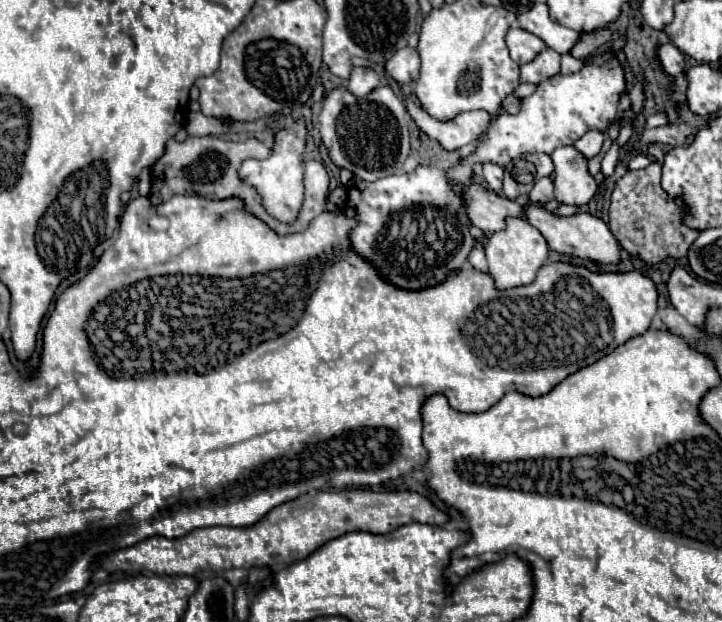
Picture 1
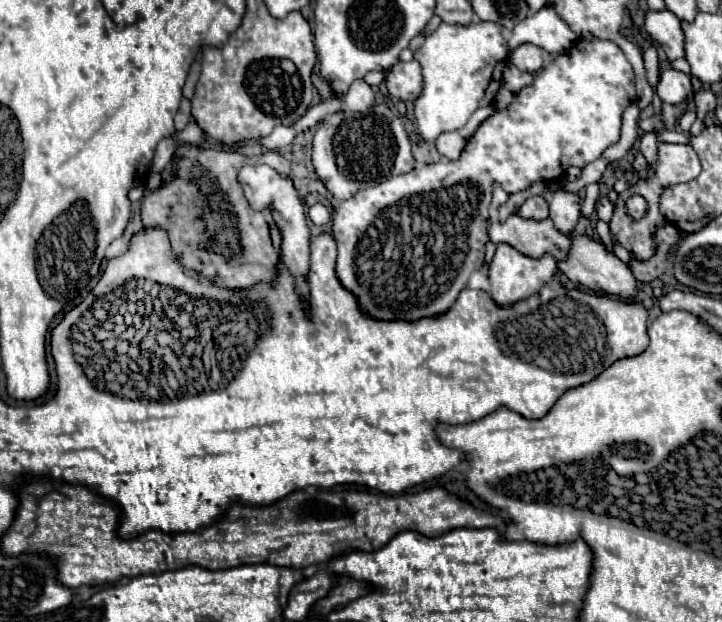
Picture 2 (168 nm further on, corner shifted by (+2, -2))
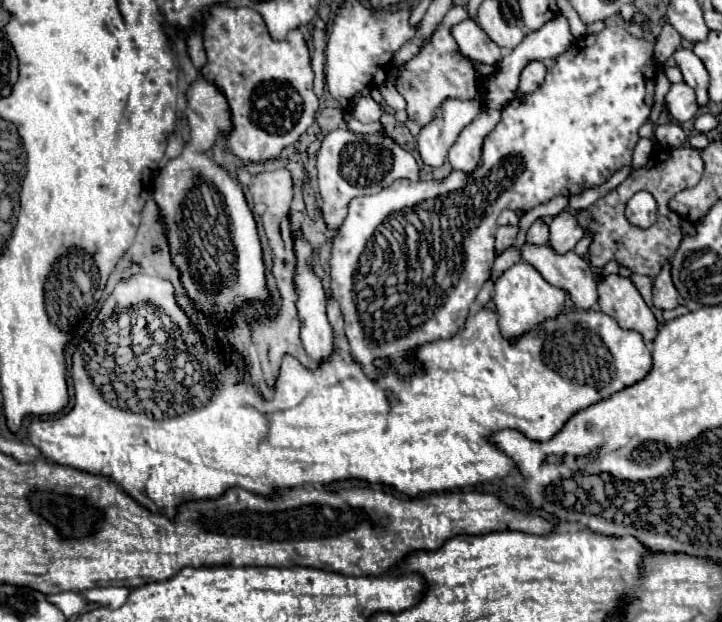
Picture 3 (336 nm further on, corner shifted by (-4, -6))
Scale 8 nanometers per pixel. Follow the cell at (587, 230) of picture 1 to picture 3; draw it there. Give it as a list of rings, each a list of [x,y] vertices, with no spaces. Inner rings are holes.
[[[612,274],[598,282],[598,308],[616,318],[620,328],[636,330],[642,334],[648,346],[652,344],[658,332],[658,322],[628,278]]]

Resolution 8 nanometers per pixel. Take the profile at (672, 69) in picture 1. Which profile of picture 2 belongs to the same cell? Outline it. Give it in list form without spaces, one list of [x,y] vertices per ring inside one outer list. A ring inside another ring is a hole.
[[[668,68],[662,72],[660,84],[658,84],[658,96],[662,102],[680,104],[690,96],[690,92],[692,92],[692,84],[688,74],[678,72],[674,68]]]

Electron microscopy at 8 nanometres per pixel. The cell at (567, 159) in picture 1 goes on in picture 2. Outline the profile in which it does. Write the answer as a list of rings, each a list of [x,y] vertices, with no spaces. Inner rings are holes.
[[[564,180],[552,182],[556,190],[550,196],[550,218],[562,234],[570,234],[580,220],[580,196],[564,188]]]

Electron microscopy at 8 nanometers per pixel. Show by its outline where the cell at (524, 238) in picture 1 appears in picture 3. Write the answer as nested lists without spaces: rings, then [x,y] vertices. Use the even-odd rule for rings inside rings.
[[[518,262],[498,278],[498,282],[494,284],[492,300],[496,304],[496,314],[502,334],[508,338],[508,342],[514,342],[516,338],[524,336],[528,330],[536,328],[540,322],[546,322],[548,318],[556,318],[556,314],[560,314],[564,308],[566,292],[548,284],[534,266],[526,262]]]

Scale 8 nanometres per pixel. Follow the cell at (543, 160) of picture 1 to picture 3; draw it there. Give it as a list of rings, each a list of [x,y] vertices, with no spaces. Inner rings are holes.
[[[500,226],[496,232],[496,256],[502,254],[506,248],[510,248],[516,240],[518,234],[518,226]]]

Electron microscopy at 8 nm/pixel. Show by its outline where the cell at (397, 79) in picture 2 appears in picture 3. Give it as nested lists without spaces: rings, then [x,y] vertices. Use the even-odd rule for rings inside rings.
[[[454,6],[444,20],[440,22],[438,30],[434,32],[432,40],[422,48],[422,52],[412,58],[396,78],[396,90],[404,96],[406,100],[406,112],[410,120],[414,120],[420,126],[426,126],[434,116],[438,106],[442,106],[448,98],[476,98],[478,94],[478,84],[476,84],[476,70],[468,58],[464,58],[456,46],[456,40],[452,38],[450,30],[458,22],[466,20],[468,12],[462,6]]]

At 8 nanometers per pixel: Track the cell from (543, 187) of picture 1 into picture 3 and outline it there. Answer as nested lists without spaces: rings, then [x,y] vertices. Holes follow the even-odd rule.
[[[536,220],[536,222],[530,226],[528,234],[526,234],[526,244],[542,246],[542,244],[546,244],[546,242],[548,242],[548,226],[546,226],[546,222]]]

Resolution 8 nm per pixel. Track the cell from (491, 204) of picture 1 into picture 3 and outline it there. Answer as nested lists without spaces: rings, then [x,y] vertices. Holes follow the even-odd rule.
[[[524,244],[522,246],[522,258],[532,264],[542,276],[546,282],[550,282],[552,286],[558,286],[562,290],[566,290],[574,302],[574,306],[578,310],[590,310],[598,304],[598,292],[596,292],[596,278],[594,278],[594,272],[590,268],[588,262],[584,262],[584,258],[576,256],[574,252],[566,252],[564,256],[562,254],[556,254],[548,244],[546,246],[534,246],[534,244]]]

